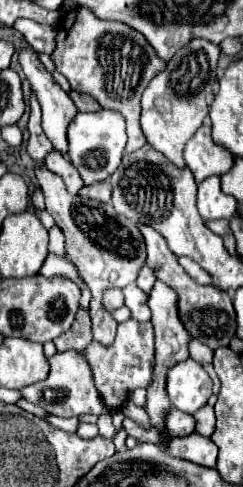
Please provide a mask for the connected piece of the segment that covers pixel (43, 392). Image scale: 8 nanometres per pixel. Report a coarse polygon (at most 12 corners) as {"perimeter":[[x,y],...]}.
{"perimeter":[[76,351],[48,359],[50,375],[22,399],[58,417],[104,415],[88,361]]}

